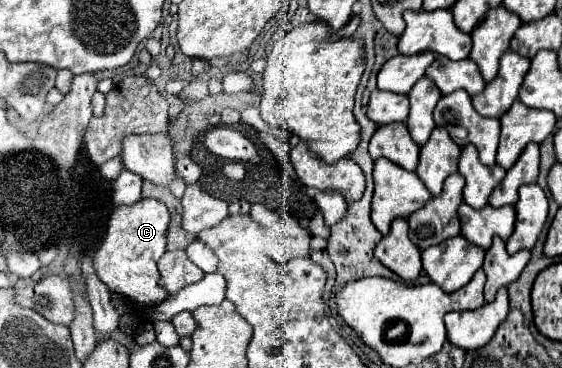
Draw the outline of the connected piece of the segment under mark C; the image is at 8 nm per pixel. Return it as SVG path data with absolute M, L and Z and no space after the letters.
M141 199L135 205L115 207L109 217L101 247L95 253L95 269L99 279L111 291L127 295L139 307L165 301L169 295L165 289L159 289L161 275L157 271L157 261L165 253L167 227L169 211L155 199Z

